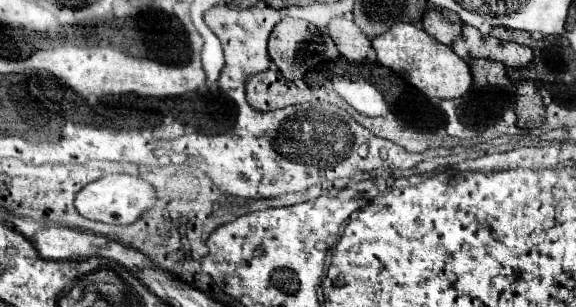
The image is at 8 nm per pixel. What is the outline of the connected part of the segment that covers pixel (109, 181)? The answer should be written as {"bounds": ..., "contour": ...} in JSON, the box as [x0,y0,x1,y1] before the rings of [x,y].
{"bounds":[76,174,156,224],"contour":[[[110,174],[104,178],[98,178],[90,184],[86,184],[78,194],[76,194],[76,210],[96,222],[106,222],[106,224],[132,224],[140,214],[148,208],[152,208],[156,202],[156,192],[154,188],[144,182],[142,178],[128,176],[128,174]]]}

